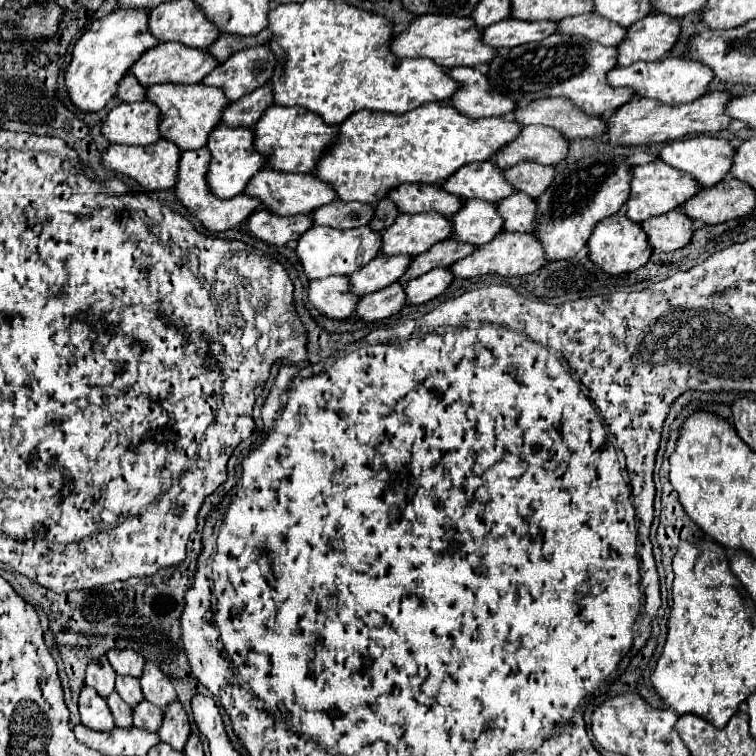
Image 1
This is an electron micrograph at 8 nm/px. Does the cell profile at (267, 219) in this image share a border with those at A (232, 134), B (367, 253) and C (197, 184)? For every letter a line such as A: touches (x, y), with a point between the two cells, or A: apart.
A: apart
B: touches (304, 232)
C: touches (250, 215)

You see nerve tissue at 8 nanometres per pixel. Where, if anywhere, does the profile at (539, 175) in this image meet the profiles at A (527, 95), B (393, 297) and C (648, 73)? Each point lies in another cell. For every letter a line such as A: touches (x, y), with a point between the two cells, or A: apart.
A: apart
B: apart
C: apart

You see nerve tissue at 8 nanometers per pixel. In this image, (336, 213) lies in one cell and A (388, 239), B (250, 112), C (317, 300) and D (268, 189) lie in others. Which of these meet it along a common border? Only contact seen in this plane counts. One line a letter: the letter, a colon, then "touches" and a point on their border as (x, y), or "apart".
A: apart
B: apart
C: apart
D: touches (323, 205)

